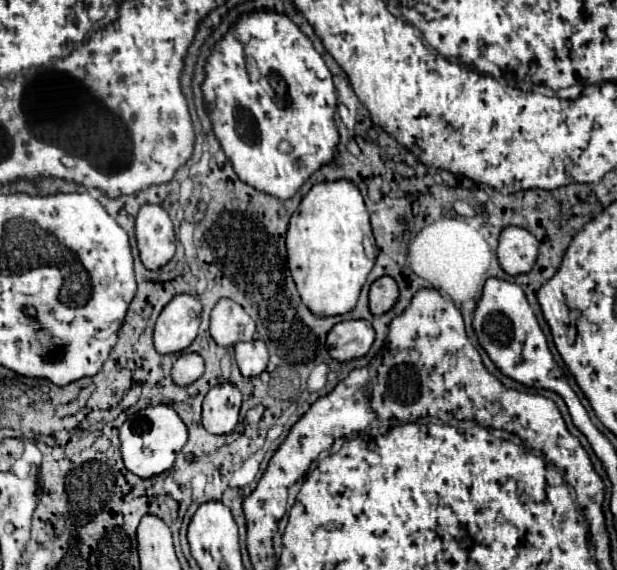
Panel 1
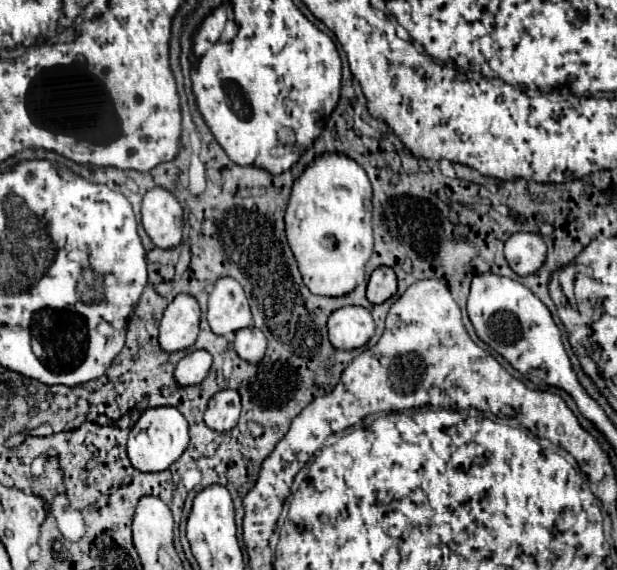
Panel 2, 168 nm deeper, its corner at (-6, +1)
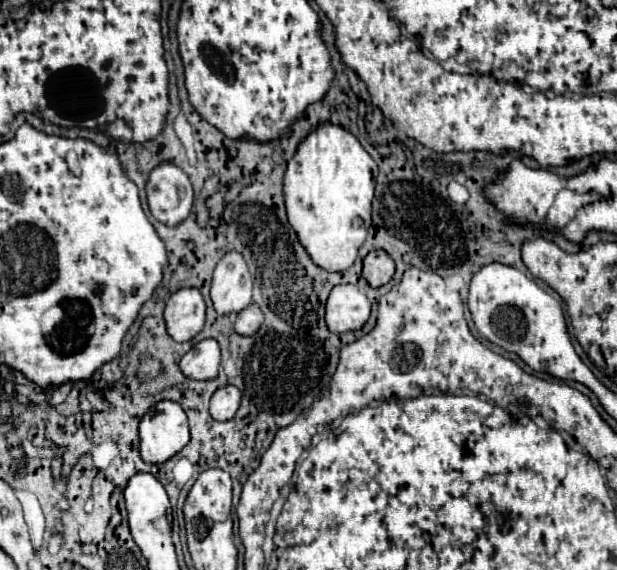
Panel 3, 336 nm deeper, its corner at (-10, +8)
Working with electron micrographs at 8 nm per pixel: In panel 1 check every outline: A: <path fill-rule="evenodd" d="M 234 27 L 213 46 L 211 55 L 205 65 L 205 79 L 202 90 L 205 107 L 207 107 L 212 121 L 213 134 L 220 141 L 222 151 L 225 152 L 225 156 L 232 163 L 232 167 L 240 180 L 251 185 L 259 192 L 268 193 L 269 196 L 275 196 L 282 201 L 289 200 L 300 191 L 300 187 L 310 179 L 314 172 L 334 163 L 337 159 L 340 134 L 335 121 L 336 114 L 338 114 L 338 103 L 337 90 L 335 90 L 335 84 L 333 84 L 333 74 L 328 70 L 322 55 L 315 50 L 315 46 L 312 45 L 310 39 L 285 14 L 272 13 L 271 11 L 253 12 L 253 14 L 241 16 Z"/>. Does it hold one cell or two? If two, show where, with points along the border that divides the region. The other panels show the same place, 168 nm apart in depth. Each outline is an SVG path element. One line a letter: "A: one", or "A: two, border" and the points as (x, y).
A: one

